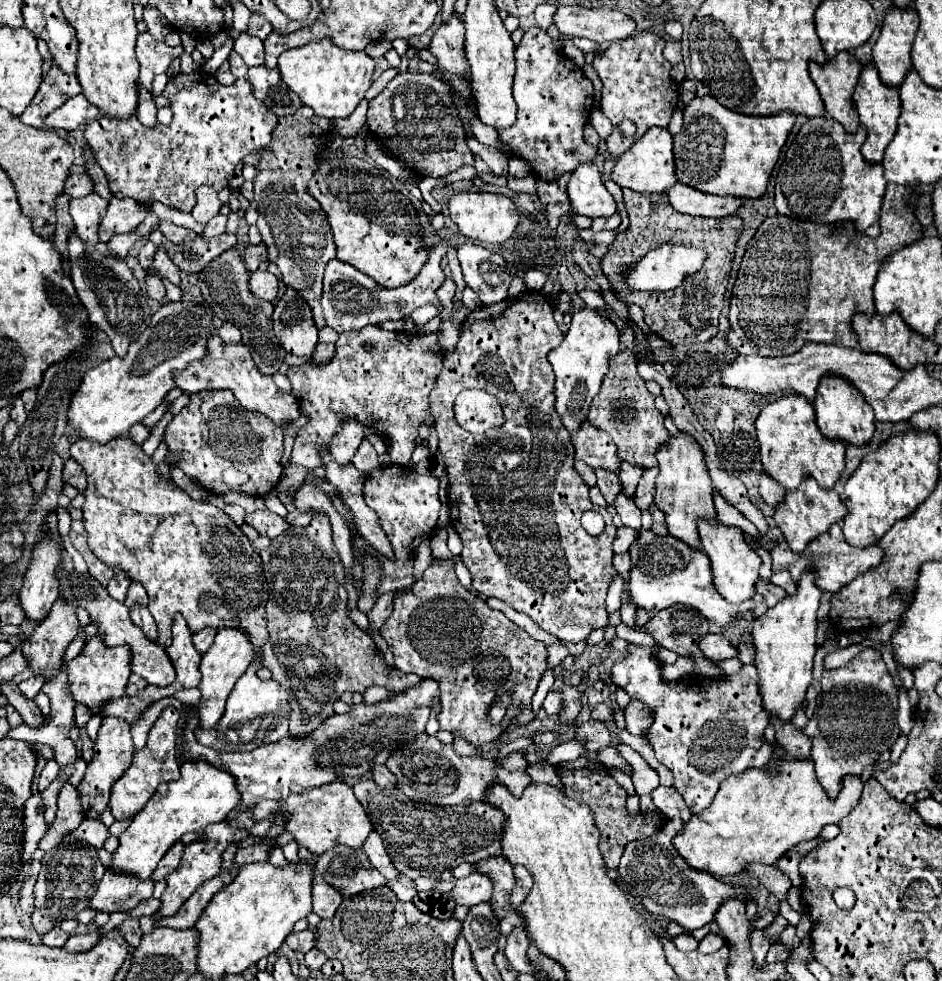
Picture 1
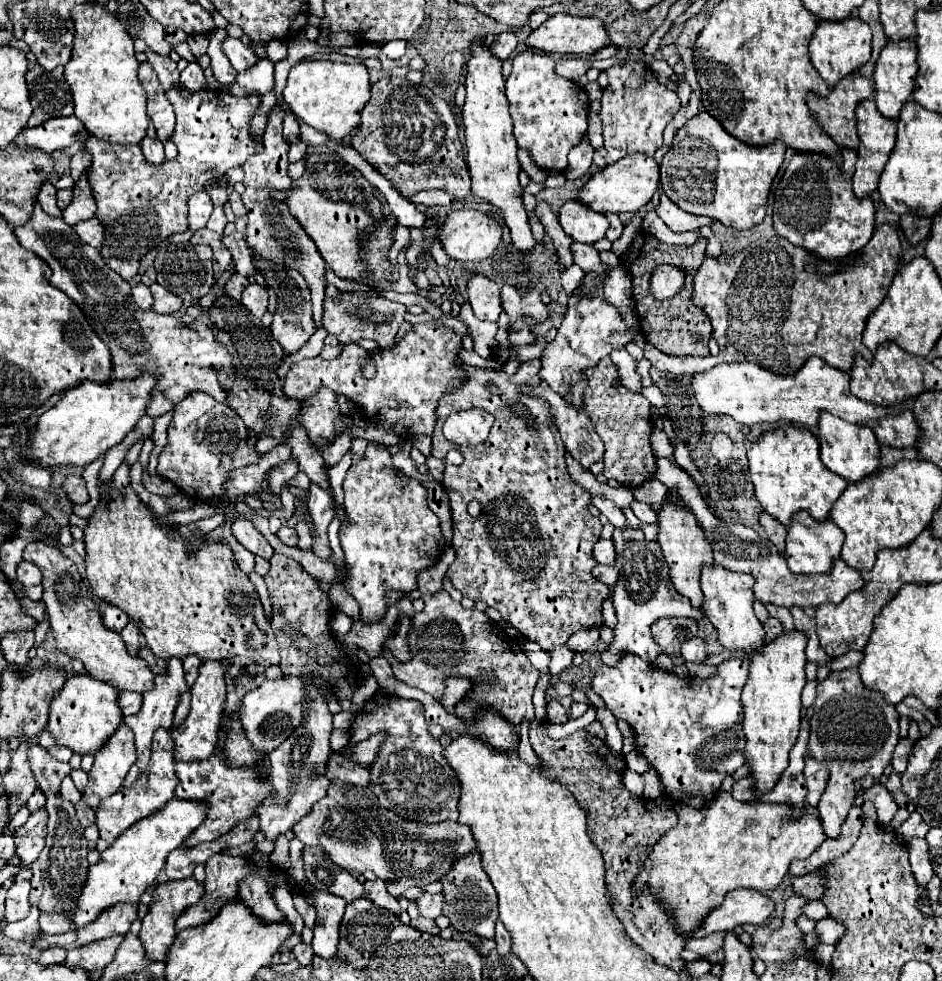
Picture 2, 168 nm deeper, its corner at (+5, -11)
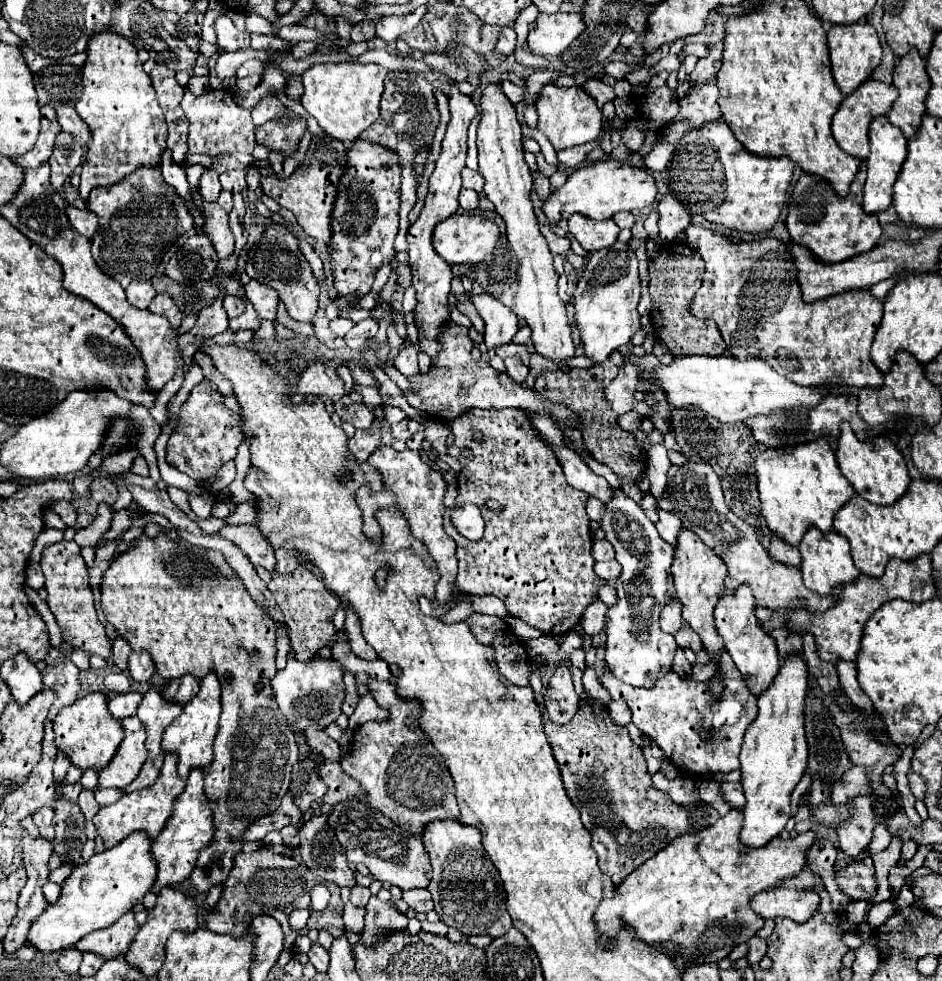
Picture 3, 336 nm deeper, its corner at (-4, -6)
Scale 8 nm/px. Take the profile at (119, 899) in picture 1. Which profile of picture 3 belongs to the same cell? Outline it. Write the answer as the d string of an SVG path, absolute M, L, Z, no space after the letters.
M129 910L127 914L123 914L123 918L115 922L115 926L87 934L87 938L81 938L75 944L75 948L81 952L103 954L103 958L109 960L117 954L125 954L137 932L139 932L139 926L135 922L135 912Z

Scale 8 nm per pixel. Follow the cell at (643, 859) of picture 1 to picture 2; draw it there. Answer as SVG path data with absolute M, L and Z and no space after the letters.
M734 889L726 895L722 907L716 907L694 937L704 937L714 931L732 931L738 925L764 925L774 913L774 901L754 889Z

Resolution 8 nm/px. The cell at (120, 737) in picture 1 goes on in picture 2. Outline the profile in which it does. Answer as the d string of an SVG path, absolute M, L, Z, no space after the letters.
M120 723L114 735L108 739L108 745L96 753L92 771L88 773L88 785L82 799L96 809L98 803L120 789L128 769L136 761L134 733L126 723Z

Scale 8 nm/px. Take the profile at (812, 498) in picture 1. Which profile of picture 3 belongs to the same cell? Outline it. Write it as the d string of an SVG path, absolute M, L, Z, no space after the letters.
M809 528L799 544L799 550L801 550L803 584L817 594L829 594L833 586L853 582L859 576L859 570L855 568L853 558L849 554L849 542L833 530L821 532L819 528Z

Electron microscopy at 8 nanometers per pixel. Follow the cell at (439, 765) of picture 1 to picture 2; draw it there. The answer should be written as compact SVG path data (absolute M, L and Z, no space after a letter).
M376 693L356 715L350 727L350 745L344 753L350 757L354 745L374 733L386 733L386 741L380 745L370 765L370 789L378 797L380 807L416 823L456 821L458 779L454 779L454 771L450 771L450 765L442 759L442 745L428 733L422 703L396 695L392 697L390 693Z

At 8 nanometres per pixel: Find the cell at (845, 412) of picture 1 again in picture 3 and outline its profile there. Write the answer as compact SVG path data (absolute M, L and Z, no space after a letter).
M847 422L841 426L835 456L837 456L837 464L839 464L841 472L845 474L845 478L849 478L855 492L859 496L875 502L875 504L893 504L893 502L897 502L905 494L905 490L911 482L911 478L907 474L905 460L903 460L901 452L897 450L895 442L891 442L891 438L857 440L857 436L853 434L853 430Z

